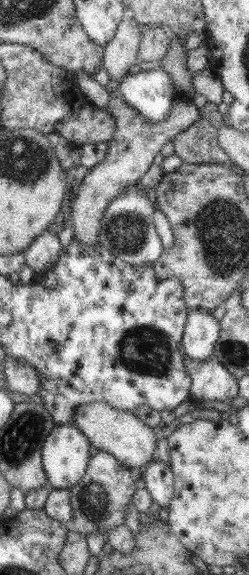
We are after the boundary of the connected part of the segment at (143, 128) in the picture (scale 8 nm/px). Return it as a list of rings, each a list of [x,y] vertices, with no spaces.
[[[115,90],[106,111],[116,120],[114,133],[107,141],[106,157],[89,170],[78,190],[74,191],[75,196],[72,200],[72,213],[69,220],[73,229],[73,239],[89,246],[99,244],[99,225],[110,200],[116,198],[122,191],[126,191],[128,187],[138,184],[162,146],[172,141],[175,135],[187,130],[198,119],[202,119],[198,107],[184,99],[172,105],[168,117],[162,123],[146,123],[146,119],[138,115],[138,111],[132,109]]]

